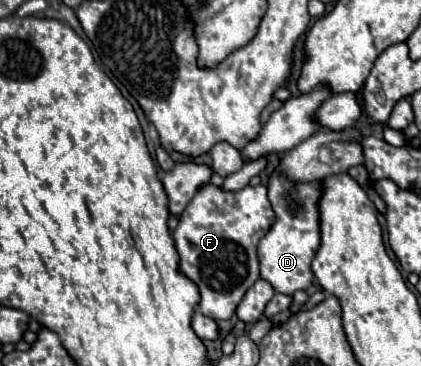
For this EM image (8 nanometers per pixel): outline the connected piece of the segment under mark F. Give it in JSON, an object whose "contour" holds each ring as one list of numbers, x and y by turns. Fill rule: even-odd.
{"contour":[[213,184,203,186,187,204,179,218,179,226,173,232,175,248,179,254,179,272,193,280,199,288,199,310,213,320,229,320,235,314,237,304,245,292,259,280,257,244,273,226,275,214,267,198,265,186,245,186,239,192,225,192]]}

